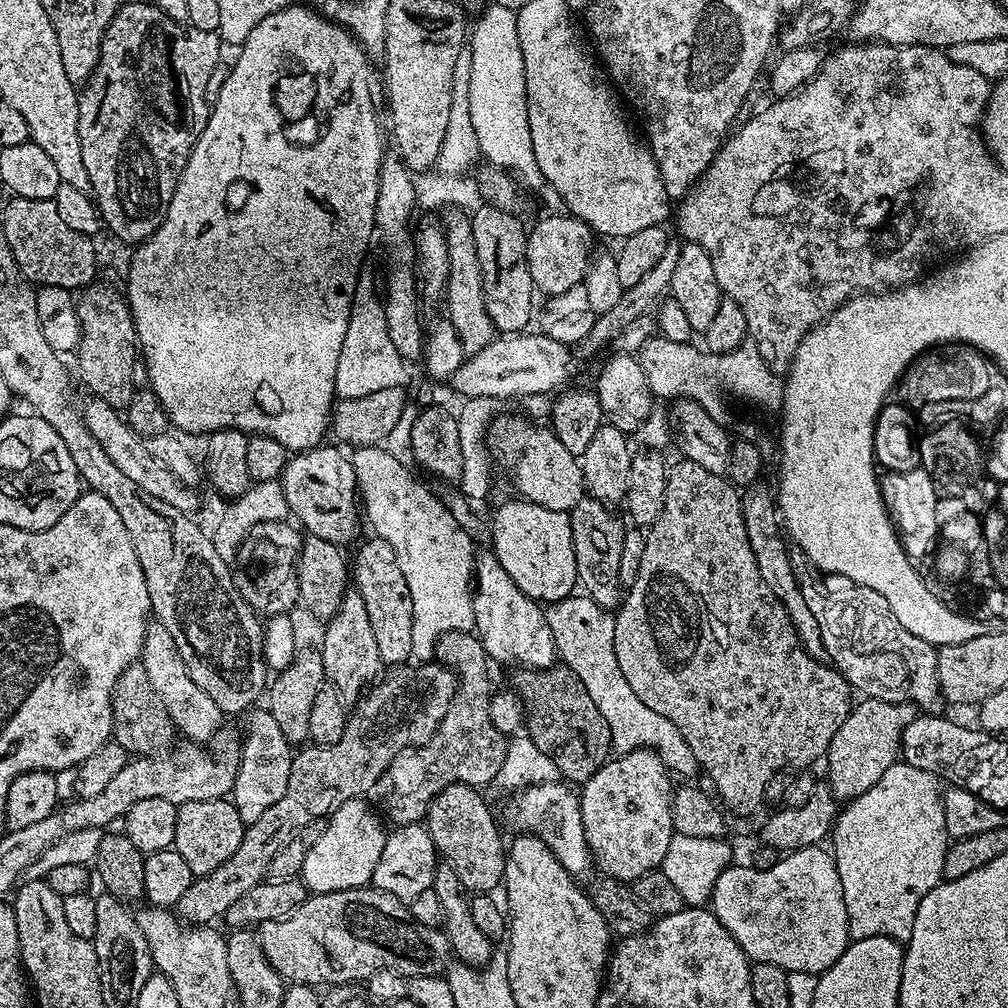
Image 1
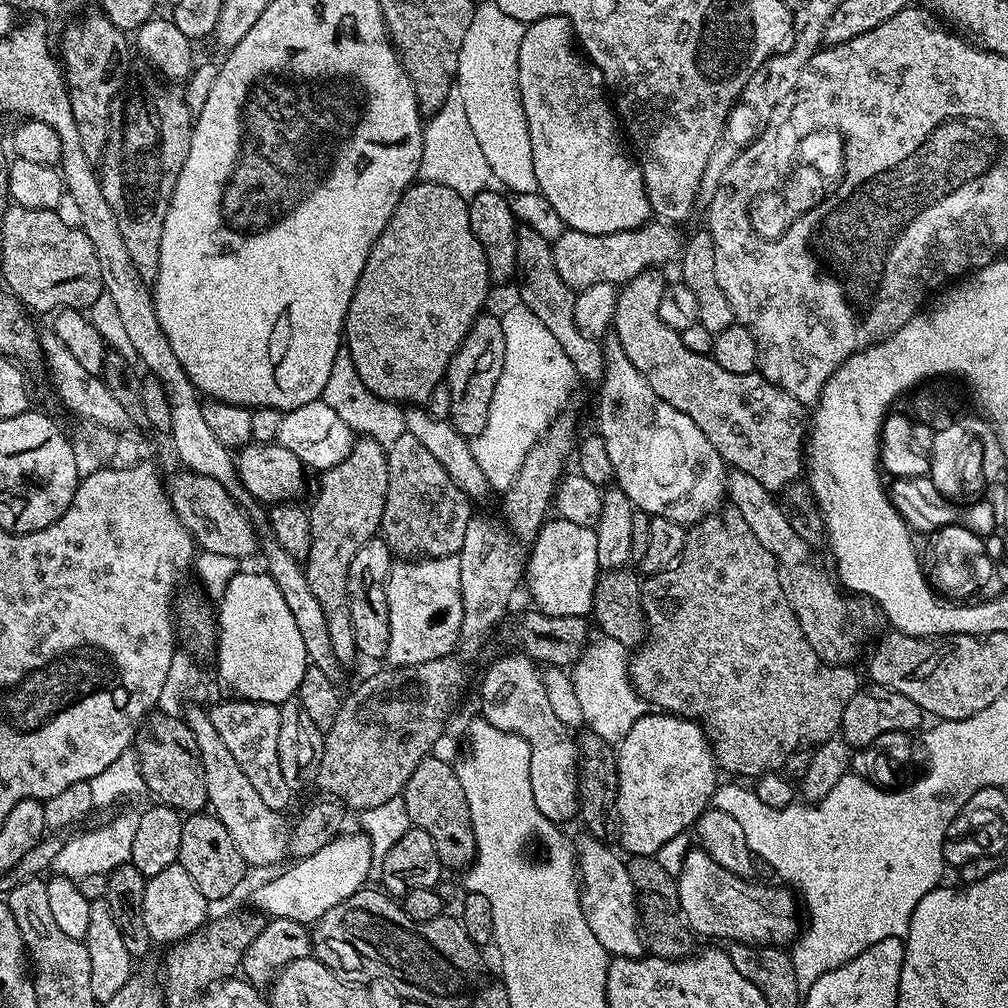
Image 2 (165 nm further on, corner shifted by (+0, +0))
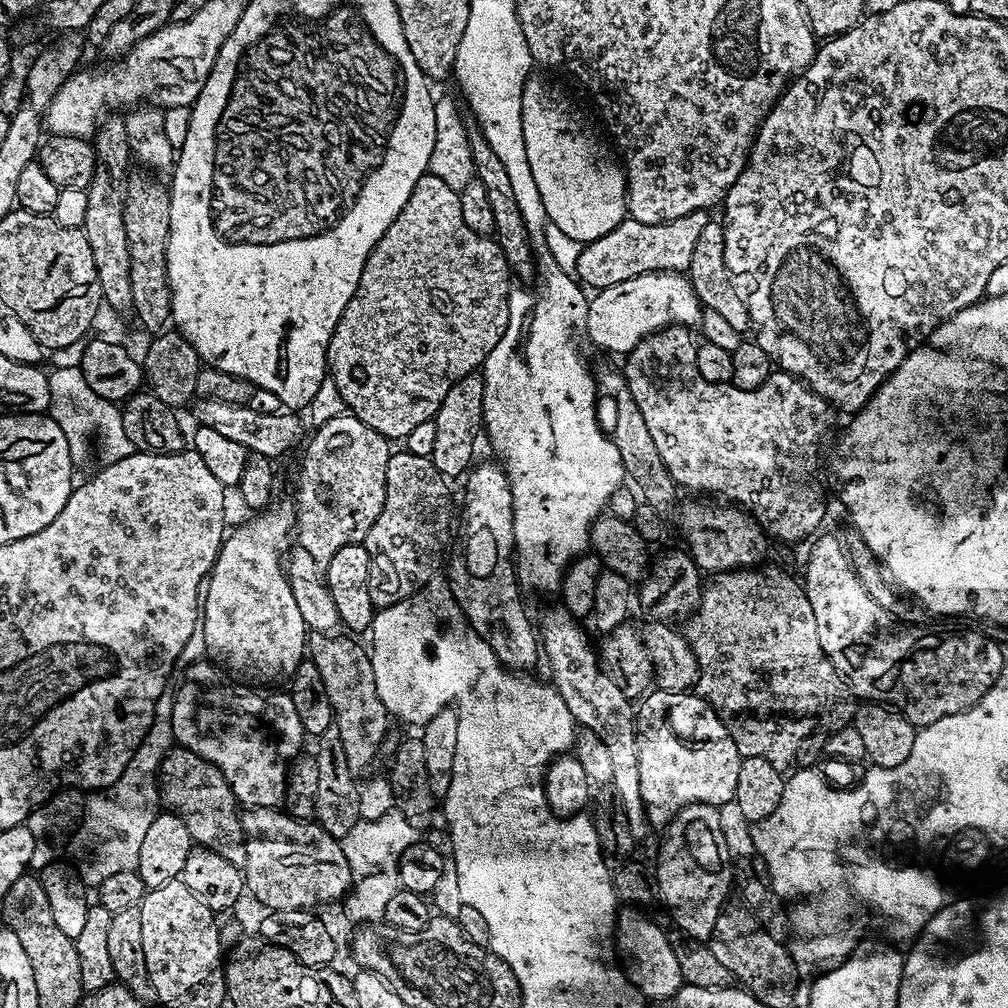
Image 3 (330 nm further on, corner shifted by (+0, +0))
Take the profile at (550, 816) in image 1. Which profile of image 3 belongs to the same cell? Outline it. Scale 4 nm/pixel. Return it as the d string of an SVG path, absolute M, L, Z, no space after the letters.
M632 906L625 908L628 909L625 912L623 909L619 913L614 933L614 944L620 947L620 952L624 955L622 961L624 974L640 995L649 1001L666 1000L680 989L681 984L685 983L681 967L678 966L678 957L668 941L668 932L660 929L654 921L647 920L640 913L643 911Z

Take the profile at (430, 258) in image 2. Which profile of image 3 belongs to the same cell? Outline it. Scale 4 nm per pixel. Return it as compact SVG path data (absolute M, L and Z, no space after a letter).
M431 174L418 178L406 206L402 206L398 218L390 222L390 230L382 234L370 258L366 258L366 266L362 266L362 278L358 278L358 290L354 290L354 298L346 302L346 310L342 318L338 318L338 326L334 326L334 334L328 343L328 372L337 384L339 393L342 394L347 411L362 422L366 422L370 430L378 430L378 434L387 436L392 442L405 438L422 422L433 419L442 406L442 398L446 398L446 394L450 391L450 386L483 369L490 350L494 350L494 346L498 346L498 341L502 339L502 334L506 334L506 322L510 314L508 294L514 287L514 281L511 278L513 279L510 275L508 259L500 248L500 243L492 236L483 236L470 230L470 226L466 226L466 218L462 218L459 191L446 186L445 182Z

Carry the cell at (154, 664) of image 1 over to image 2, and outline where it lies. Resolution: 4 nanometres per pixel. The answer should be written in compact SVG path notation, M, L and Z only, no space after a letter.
M189 707L186 719L194 739L198 742L198 754L202 754L202 766L206 769L206 794L211 811L230 830L230 838L234 838L234 846L238 846L238 854L242 854L245 865L256 868L268 868L276 864L290 852L290 824L284 821L284 812L275 812L262 802L258 790L254 790L250 778L242 774L242 766L238 766L234 754L222 742L222 734L214 730L214 722L210 722L205 709Z

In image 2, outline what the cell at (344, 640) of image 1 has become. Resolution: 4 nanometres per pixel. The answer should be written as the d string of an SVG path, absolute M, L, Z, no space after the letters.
M357 439L350 454L338 466L323 469L321 476L324 477L316 488L316 497L306 508L310 550L303 570L314 598L322 602L322 614L326 614L326 626L330 629L330 646L341 665L348 666L358 656L348 597L350 562L354 562L354 554L377 535L380 527L388 485L388 453L374 440Z

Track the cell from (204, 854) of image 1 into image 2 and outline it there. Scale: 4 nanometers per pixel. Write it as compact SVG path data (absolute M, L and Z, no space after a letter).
M208 810L191 813L184 820L178 862L186 866L190 878L194 878L194 886L202 890L209 902L226 899L243 882L246 871L242 854L238 854L238 846L234 846L234 838L230 838L230 830L226 830L218 817Z

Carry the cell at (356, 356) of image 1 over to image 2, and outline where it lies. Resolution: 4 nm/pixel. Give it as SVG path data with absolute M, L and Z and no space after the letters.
M342 348L335 356L333 369L330 370L329 381L323 386L321 399L354 432L378 442L385 450L398 442L402 434L406 432L403 409L395 401L383 401L365 387L354 368L353 359L350 358L347 349Z

